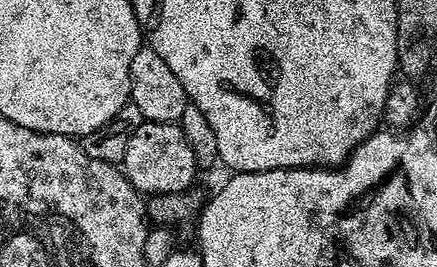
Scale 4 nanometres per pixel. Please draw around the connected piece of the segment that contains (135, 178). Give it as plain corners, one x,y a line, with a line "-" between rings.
144,123
129,140
121,170
135,190
144,197
153,195
181,195
195,179
197,168
193,161
193,149
185,141
185,133
178,123

